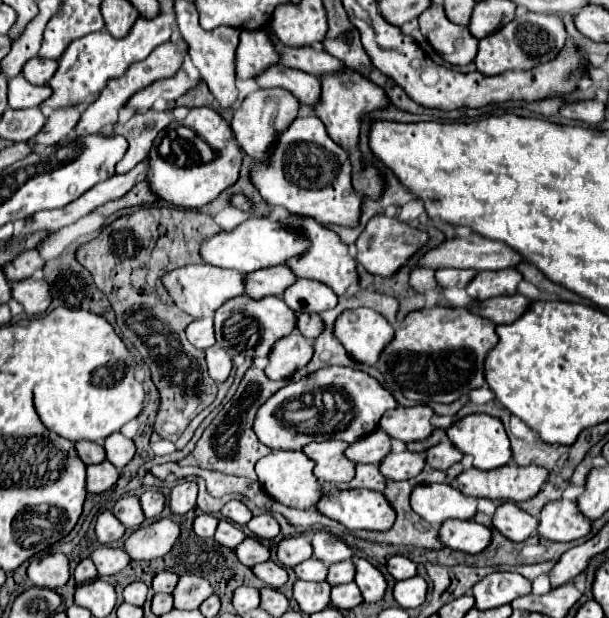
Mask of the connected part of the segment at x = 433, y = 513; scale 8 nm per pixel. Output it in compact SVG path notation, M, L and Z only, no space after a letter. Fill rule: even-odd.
M425 484L413 490L411 508L429 524L441 526L449 518L473 520L477 500L461 494L451 484Z

